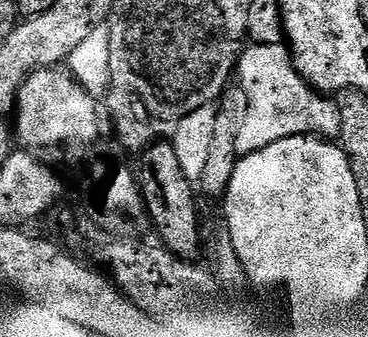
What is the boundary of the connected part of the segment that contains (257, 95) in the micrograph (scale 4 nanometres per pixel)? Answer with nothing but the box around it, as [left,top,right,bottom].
[236,44,342,155]

